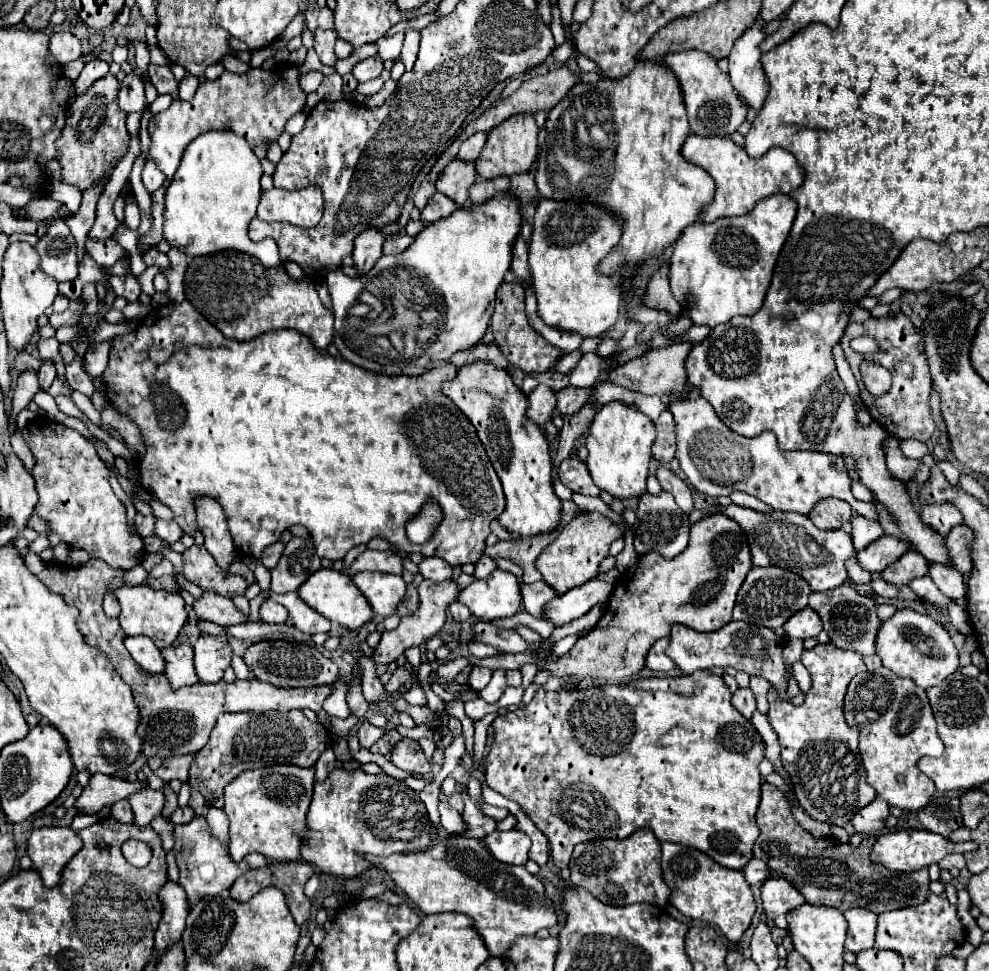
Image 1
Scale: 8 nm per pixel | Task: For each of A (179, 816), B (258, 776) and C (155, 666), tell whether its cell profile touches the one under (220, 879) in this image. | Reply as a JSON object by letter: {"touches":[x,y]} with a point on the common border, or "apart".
{"A":{"touches":[186,823]},"B":{"touches":[232,858]},"C":"apart"}

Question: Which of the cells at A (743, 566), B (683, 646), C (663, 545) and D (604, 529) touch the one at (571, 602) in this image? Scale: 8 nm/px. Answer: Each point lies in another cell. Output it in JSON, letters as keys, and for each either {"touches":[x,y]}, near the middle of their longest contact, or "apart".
{"A":{"touches":[611,595]},"B":"apart","C":"apart","D":{"touches":[578,585]}}

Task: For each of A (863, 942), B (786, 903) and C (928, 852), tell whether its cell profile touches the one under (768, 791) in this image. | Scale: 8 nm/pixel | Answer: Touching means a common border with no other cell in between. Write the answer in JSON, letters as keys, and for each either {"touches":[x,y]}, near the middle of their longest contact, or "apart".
{"A":{"touches":[864,909]},"B":{"touches":[792,885]},"C":{"touches":[886,866]}}

